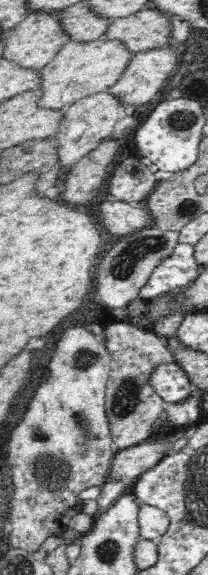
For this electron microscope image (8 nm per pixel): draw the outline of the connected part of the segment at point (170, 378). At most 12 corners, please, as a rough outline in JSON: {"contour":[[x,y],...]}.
{"contour":[[162,365],[152,384],[167,403],[190,394],[180,365]]}

